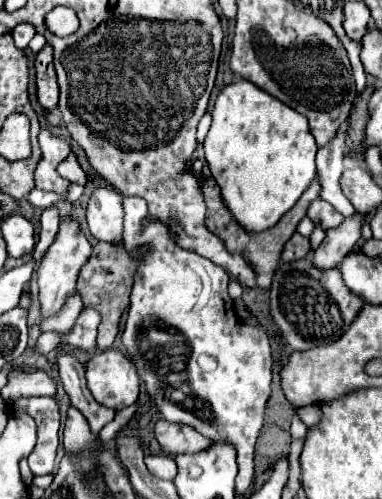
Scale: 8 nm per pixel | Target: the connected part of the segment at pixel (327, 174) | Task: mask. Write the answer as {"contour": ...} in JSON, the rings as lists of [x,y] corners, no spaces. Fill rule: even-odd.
{"contour":[[[351,114],[339,126],[335,140],[327,142],[317,152],[317,172],[319,172],[319,180],[321,180],[321,188],[323,188],[321,198],[331,202],[345,218],[351,218],[357,214],[357,210],[345,198],[345,194],[341,192],[341,186],[339,186],[339,178],[345,170],[343,158],[345,158],[345,138],[347,138],[349,128],[351,128]]]}

